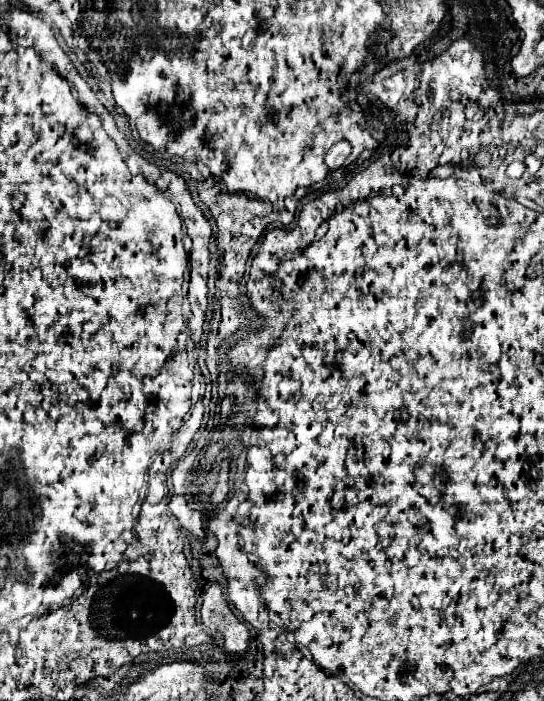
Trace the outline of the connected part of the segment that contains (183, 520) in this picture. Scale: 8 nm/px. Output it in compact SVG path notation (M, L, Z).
M183 493L179 495L173 495L171 497L171 503L169 503L169 509L171 513L177 517L177 521L181 523L183 529L187 529L189 533L197 535L197 537L203 537L205 531L203 531L203 511L197 509L199 505L195 503L189 503L187 497Z

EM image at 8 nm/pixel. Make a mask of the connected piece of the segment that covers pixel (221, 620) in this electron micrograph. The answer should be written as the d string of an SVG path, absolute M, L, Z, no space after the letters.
M211 585L203 591L201 621L209 631L215 629L223 635L223 649L227 655L239 657L247 651L249 629L233 615L219 585Z

